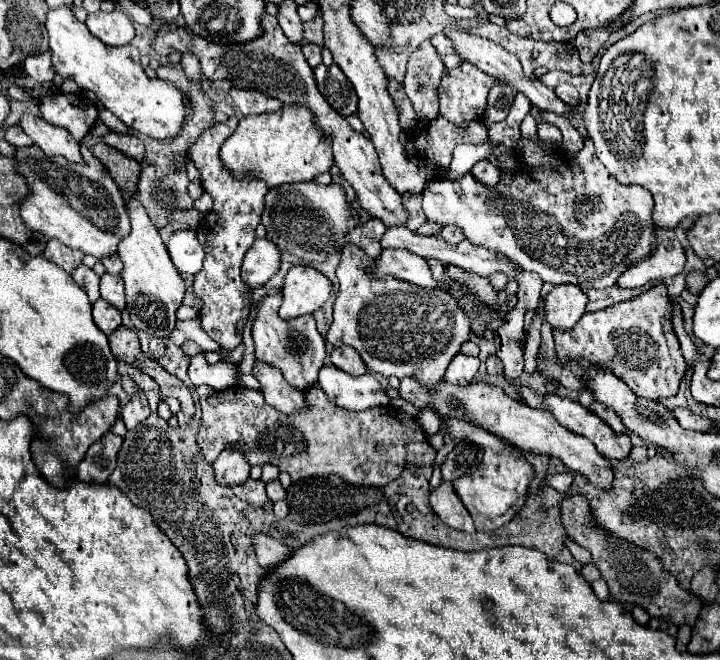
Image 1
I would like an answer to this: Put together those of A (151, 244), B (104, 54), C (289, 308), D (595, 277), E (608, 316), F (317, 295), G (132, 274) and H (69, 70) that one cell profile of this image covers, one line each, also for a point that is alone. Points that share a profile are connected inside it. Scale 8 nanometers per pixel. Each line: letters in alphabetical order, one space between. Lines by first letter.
A G
B H
C F
D
E

